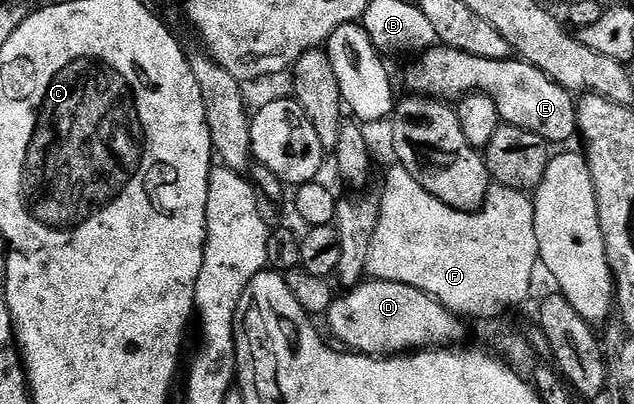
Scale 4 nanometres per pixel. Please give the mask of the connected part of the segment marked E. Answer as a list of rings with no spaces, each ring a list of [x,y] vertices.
[[[436,44],[414,57],[405,74],[410,95],[442,100],[460,100],[466,94],[490,94],[499,108],[502,123],[518,126],[543,136],[550,144],[565,142],[578,133],[577,102],[574,95],[551,80],[530,62],[516,57],[486,58],[459,52],[450,46]]]

